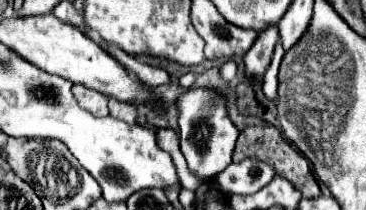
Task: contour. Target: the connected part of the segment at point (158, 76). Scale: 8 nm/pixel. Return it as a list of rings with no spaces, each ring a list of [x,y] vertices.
[[[103,43],[103,49],[107,49],[107,51],[117,59],[117,61],[123,61],[123,65],[125,65],[125,67],[135,75],[135,77],[139,77],[141,81],[145,81],[145,83],[151,85],[151,87],[159,87],[159,85],[171,81],[169,75],[167,75],[167,71],[161,69],[161,67],[145,65],[145,63],[137,61],[135,57],[127,55],[125,51],[121,51],[121,49],[117,49],[117,47],[109,45],[109,43]]]

